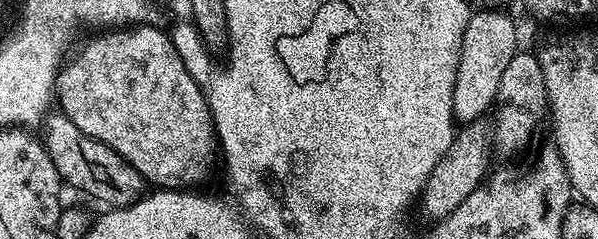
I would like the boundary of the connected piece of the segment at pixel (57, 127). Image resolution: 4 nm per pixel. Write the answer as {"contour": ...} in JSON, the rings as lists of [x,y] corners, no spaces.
{"contour":[[[62,114],[48,115],[45,120],[47,128],[47,140],[45,147],[53,166],[57,166],[57,174],[60,181],[72,184],[77,191],[87,191],[89,195],[96,196],[101,203],[111,208],[125,208],[136,203],[135,200],[145,189],[143,175],[117,150],[105,146],[97,138],[77,130],[77,126],[70,118]]]}

